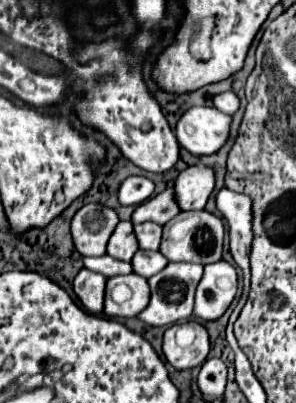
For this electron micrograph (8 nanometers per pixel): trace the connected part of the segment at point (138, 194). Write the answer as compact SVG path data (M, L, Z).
M128 177L118 191L122 205L140 205L154 193L154 183L148 177Z

